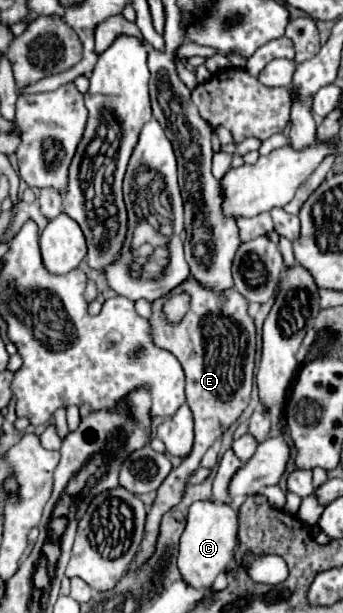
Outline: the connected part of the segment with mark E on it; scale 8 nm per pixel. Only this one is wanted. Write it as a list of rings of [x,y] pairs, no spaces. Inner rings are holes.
[[[190,278],[188,282],[184,282],[182,286],[175,288],[167,296],[156,300],[156,302],[152,302],[152,310],[154,310],[154,312],[152,312],[152,316],[150,316],[150,324],[152,324],[154,342],[156,342],[156,346],[160,346],[160,348],[172,352],[172,354],[180,360],[180,364],[182,364],[182,368],[184,368],[184,372],[186,372],[186,402],[188,402],[188,406],[190,406],[190,410],[192,410],[192,414],[194,414],[194,424],[196,424],[194,432],[196,432],[196,438],[194,438],[194,448],[192,448],[192,452],[186,456],[186,460],[184,460],[178,468],[174,468],[174,470],[168,474],[166,482],[162,482],[162,486],[158,488],[156,500],[154,500],[154,504],[152,504],[148,516],[146,516],[146,536],[144,536],[144,540],[142,540],[142,550],[140,550],[140,552],[136,554],[136,558],[132,560],[130,570],[138,570],[140,566],[144,566],[144,564],[150,560],[150,556],[156,552],[156,542],[158,542],[158,536],[160,536],[160,520],[162,520],[162,516],[164,516],[170,508],[174,508],[174,506],[184,498],[186,484],[188,484],[190,476],[200,468],[200,460],[202,460],[204,452],[206,452],[214,442],[220,442],[220,440],[222,440],[222,436],[224,436],[224,432],[228,430],[228,426],[232,426],[232,424],[240,418],[242,410],[244,410],[244,408],[248,406],[248,402],[250,402],[252,378],[254,378],[254,354],[256,354],[256,328],[254,328],[254,322],[252,322],[252,318],[248,316],[246,308],[248,308],[248,302],[246,302],[234,288],[232,288],[232,290],[226,290],[226,294],[214,294],[212,290],[206,290],[206,288],[198,286],[198,282],[194,282],[192,278]],[[178,293],[188,294],[188,296],[190,296],[190,308],[188,308],[188,312],[186,312],[186,316],[182,318],[180,324],[170,324],[170,322],[164,318],[162,306],[164,306],[164,302],[167,301],[168,296],[173,296],[173,294]]]

